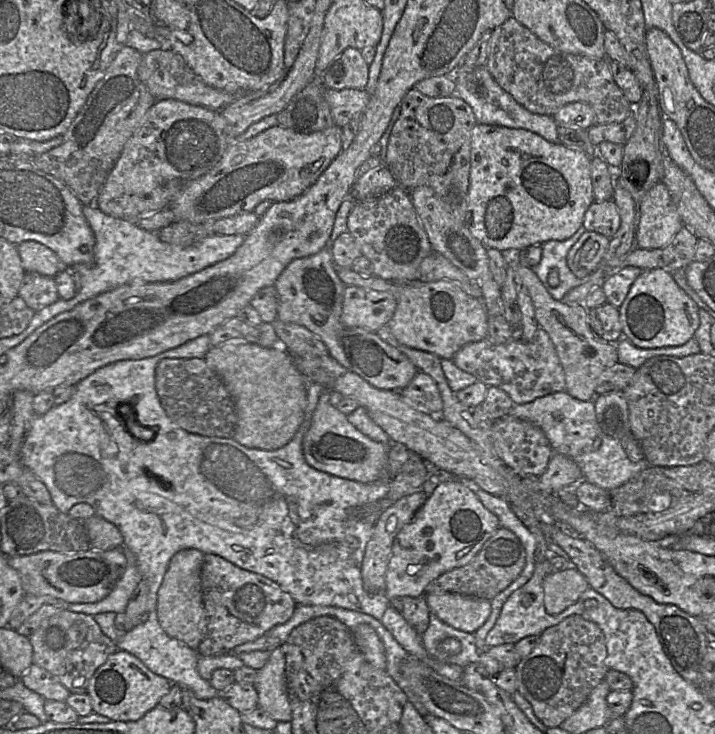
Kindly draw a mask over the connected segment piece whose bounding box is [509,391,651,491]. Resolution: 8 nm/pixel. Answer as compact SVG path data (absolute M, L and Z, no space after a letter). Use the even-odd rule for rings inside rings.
M567 391L553 392L528 403L515 404L509 415L540 427L553 451L569 457L580 467L583 481L606 490L618 488L651 466L645 459L632 462L620 440L602 432L596 419L594 399L581 401L573 398Z

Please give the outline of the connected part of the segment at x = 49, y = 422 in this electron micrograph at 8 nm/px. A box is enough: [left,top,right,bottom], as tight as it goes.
[20,335,463,700]

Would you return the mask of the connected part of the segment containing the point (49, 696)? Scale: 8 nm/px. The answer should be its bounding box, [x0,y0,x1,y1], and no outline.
[20,663,71,701]

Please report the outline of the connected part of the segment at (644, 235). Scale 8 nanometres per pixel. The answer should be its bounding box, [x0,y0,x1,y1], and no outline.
[635,182,683,250]

